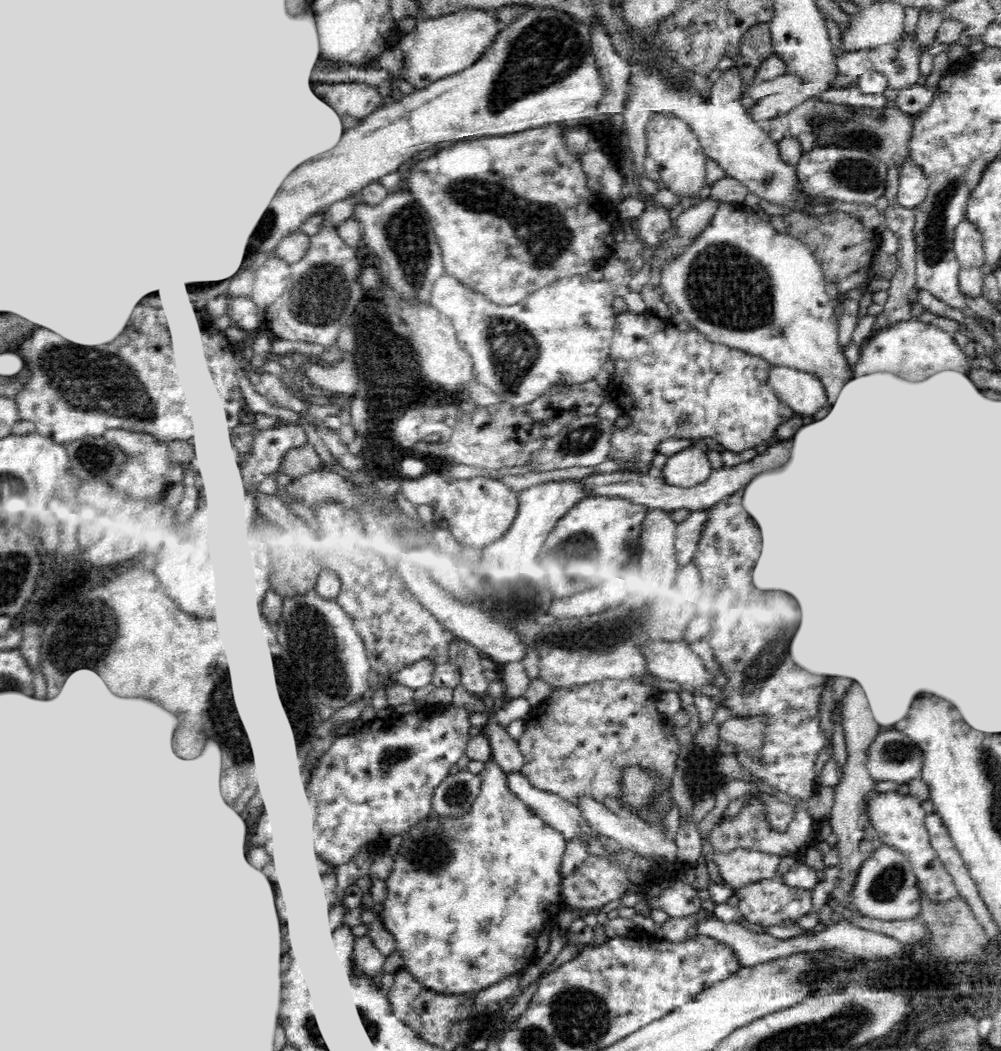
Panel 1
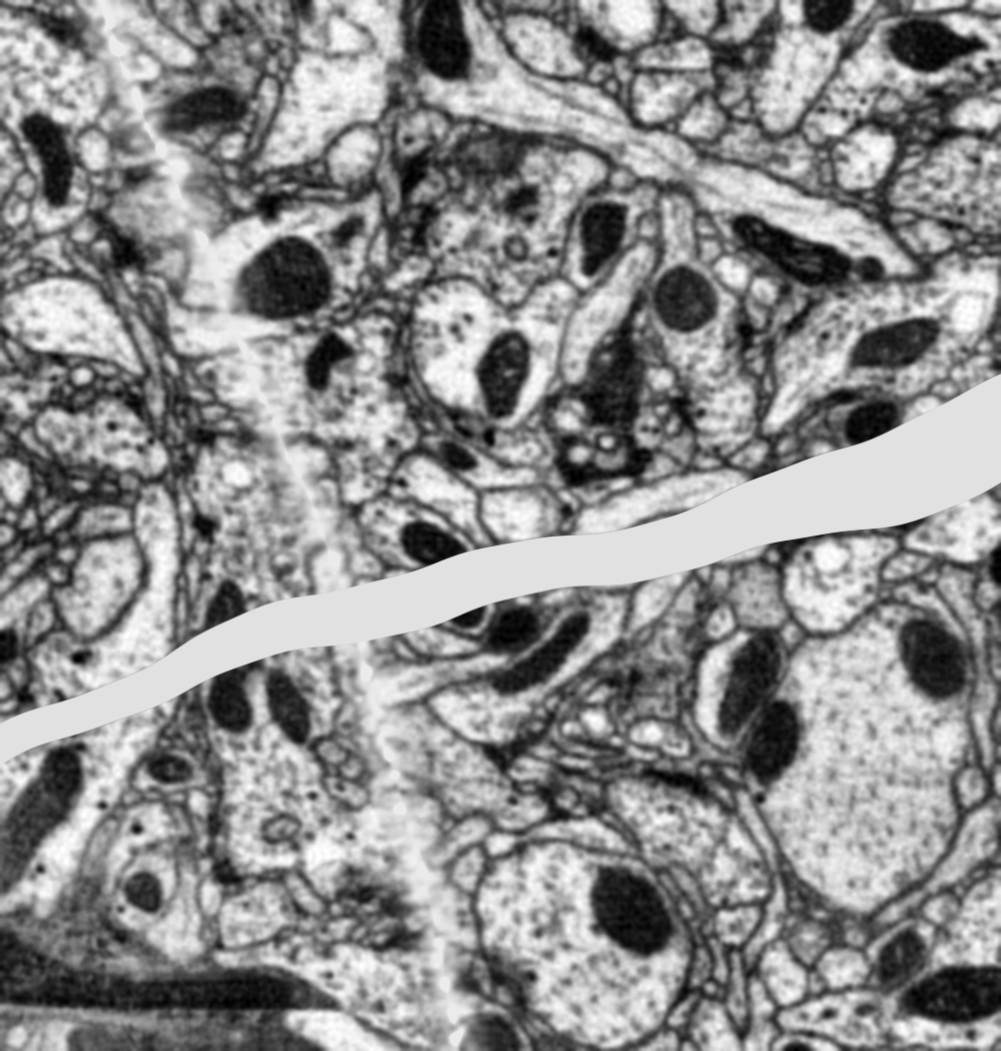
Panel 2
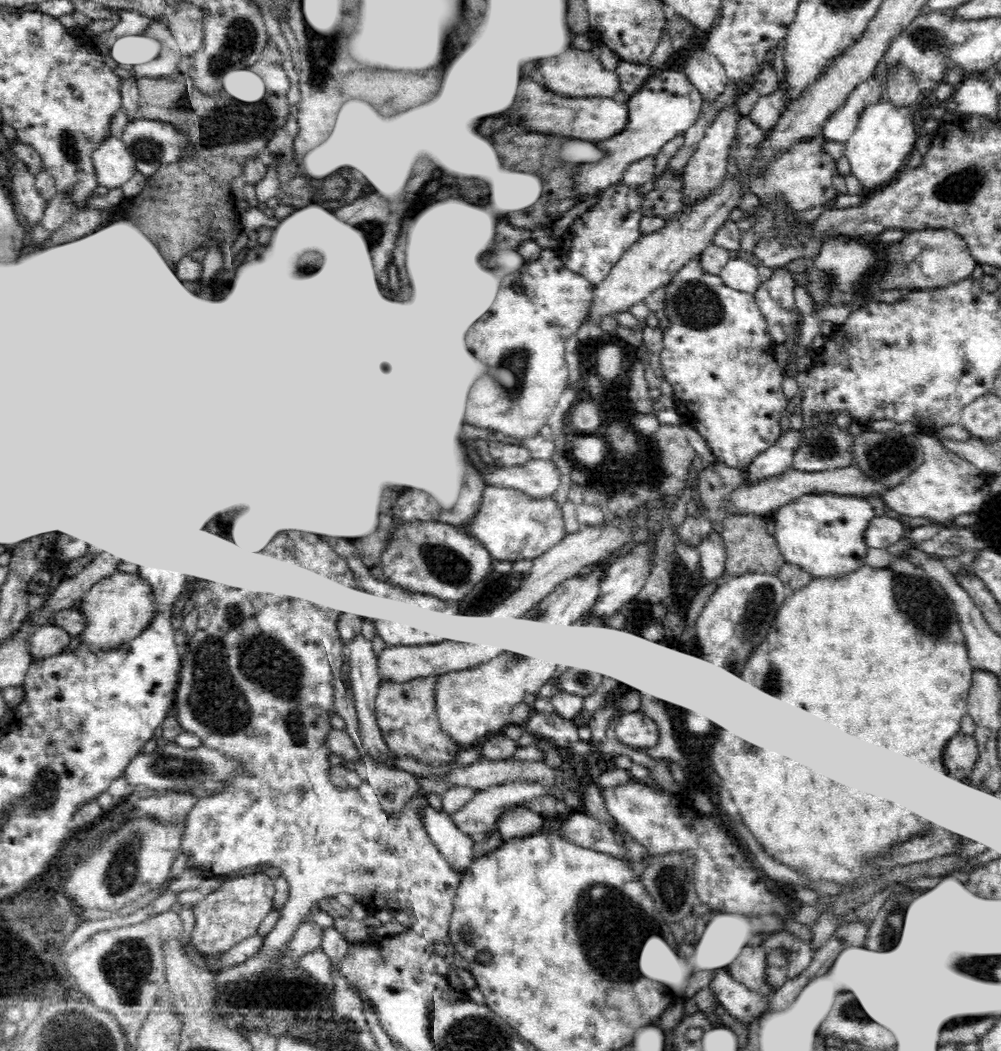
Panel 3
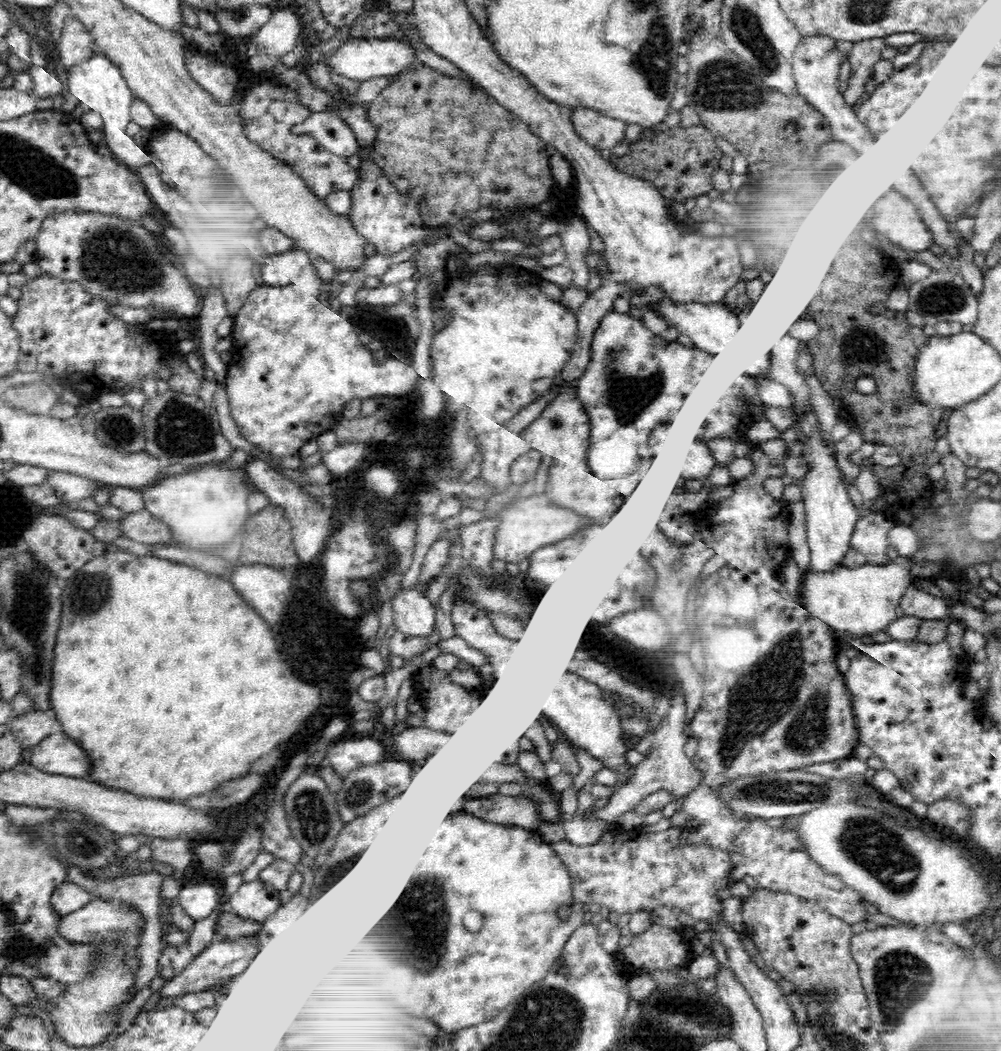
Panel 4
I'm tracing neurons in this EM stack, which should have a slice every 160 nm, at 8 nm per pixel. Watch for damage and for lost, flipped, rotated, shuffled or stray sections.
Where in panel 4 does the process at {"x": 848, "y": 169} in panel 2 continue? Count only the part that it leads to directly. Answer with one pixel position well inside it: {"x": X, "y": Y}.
{"x": 99, "y": 100}

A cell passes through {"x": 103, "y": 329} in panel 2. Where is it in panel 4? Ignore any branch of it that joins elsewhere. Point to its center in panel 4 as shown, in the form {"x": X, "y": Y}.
{"x": 951, "y": 371}

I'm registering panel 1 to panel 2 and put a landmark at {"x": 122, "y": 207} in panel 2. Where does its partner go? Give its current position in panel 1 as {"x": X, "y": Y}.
{"x": 876, "y": 251}

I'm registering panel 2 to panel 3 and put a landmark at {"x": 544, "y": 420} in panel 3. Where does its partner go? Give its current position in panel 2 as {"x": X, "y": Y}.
{"x": 529, "y": 428}

